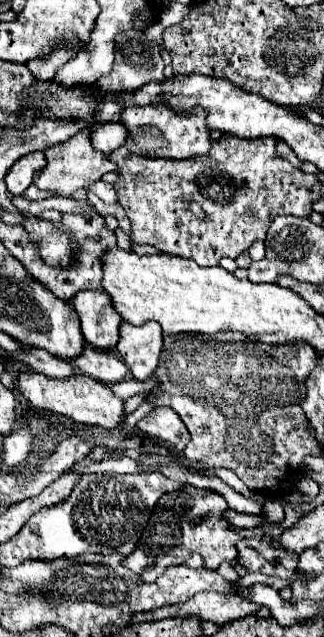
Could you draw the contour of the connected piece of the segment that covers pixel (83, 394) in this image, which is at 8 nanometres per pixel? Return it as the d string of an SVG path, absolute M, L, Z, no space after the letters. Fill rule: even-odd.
M24 371L18 375L18 389L36 409L46 409L46 411L52 411L58 415L66 415L78 423L114 429L124 421L122 419L122 399L118 399L108 385L102 385L102 383L90 379L88 375L52 379L42 373Z

